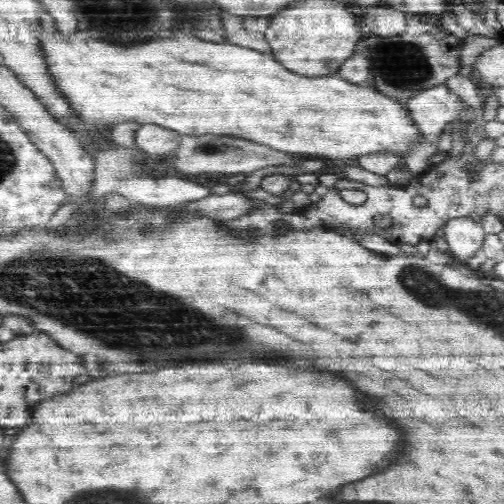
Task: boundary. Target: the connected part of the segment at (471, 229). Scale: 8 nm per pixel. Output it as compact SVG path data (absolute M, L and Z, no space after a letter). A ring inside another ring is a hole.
M471 217L451 218L443 227L441 245L460 260L480 255L485 244L484 226Z

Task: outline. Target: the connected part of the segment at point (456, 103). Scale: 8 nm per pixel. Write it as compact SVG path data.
M446 85L420 89L419 94L408 100L404 108L419 138L430 144L437 144L450 124L454 127L461 124L474 127L472 106Z

